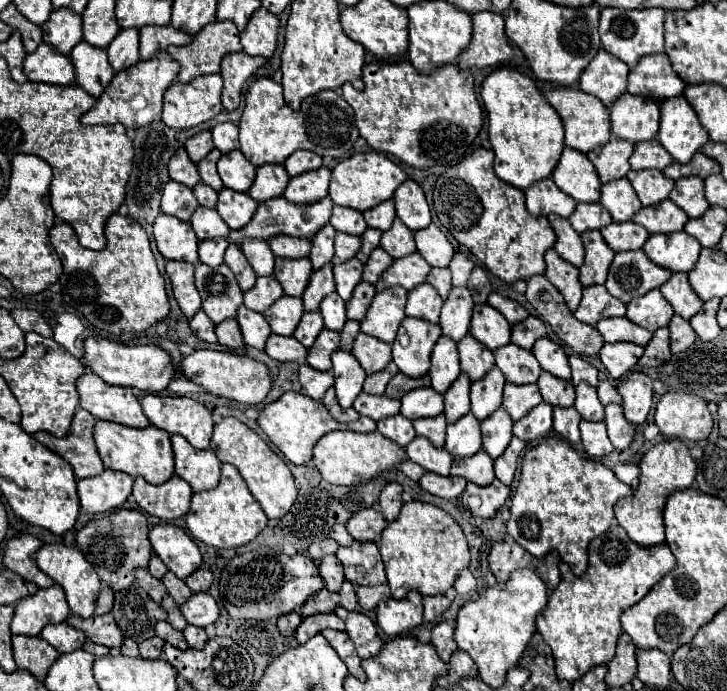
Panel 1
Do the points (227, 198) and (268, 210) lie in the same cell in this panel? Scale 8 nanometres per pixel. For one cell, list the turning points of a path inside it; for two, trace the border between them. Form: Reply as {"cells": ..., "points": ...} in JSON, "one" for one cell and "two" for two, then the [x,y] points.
{"cells":"two","points":[[232,230],[246,227],[247,223],[253,218],[258,204]]}

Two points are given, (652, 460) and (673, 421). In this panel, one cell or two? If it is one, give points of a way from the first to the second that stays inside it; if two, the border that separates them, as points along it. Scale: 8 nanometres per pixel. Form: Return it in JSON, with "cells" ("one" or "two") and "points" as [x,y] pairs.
{"cells":"two","points":[[663,439],[680,439],[682,441],[686,441],[688,444]]}

